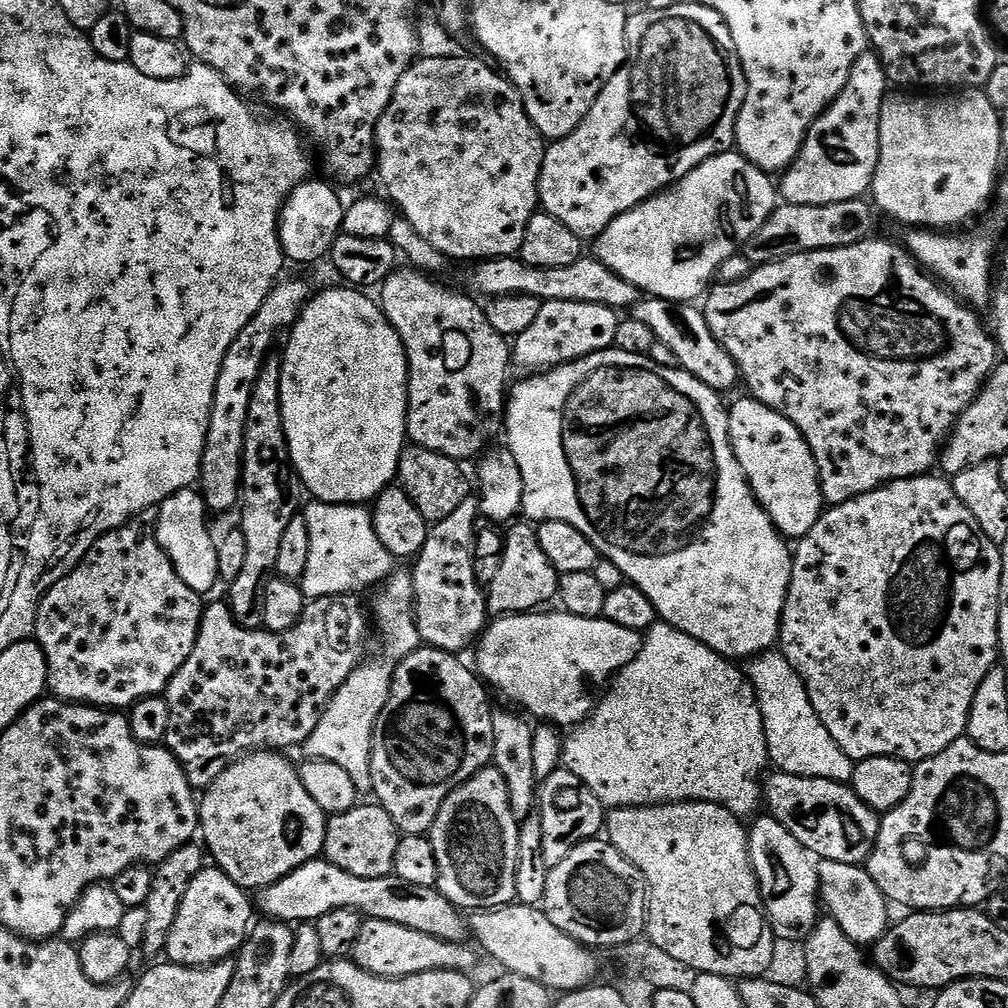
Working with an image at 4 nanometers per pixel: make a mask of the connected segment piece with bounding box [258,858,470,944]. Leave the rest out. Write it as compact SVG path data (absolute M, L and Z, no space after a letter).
M323 858L306 862L269 888L259 889L258 908L264 911L267 919L285 922L315 922L330 914L330 910L353 908L361 917L398 922L398 926L410 926L410 930L422 930L422 934L434 934L434 938L455 944L461 943L470 932L465 913L451 904L439 888L410 886L410 882L402 882L394 874L382 878L354 878L354 874L338 870L338 866Z

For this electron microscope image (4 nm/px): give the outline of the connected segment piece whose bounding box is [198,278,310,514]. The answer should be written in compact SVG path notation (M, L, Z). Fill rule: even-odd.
M281 279L266 298L266 302L262 302L258 314L254 314L254 318L250 318L242 334L234 338L222 362L222 370L218 374L218 386L214 390L208 436L204 439L204 453L198 481L199 491L204 497L204 507L209 513L228 512L231 508L233 511L240 503L240 485L244 470L246 410L250 406L252 387L265 360L273 351L272 343L276 340L276 332L283 333L291 329L309 299L310 291L308 292L306 281Z

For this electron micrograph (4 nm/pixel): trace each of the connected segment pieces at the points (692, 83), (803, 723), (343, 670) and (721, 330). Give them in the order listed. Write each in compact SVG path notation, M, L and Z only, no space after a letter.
M682 2L678 6L670 6L670 10L648 8L643 11L633 11L626 22L628 56L625 58L623 66L604 83L604 88L598 94L594 106L590 106L590 110L581 124L566 138L549 143L544 154L540 175L539 207L543 211L549 212L554 218L558 218L558 222L562 222L562 226L570 226L570 230L574 230L574 234L578 234L581 238L600 236L610 226L610 222L614 222L630 209L637 208L643 200L648 200L657 192L663 192L665 188L673 187L702 162L715 156L721 156L724 152L733 151L736 143L736 119L744 101L746 85L744 72L740 68L740 59L736 56L734 42L730 38L730 30L726 26L722 14L702 6L698 2L692 2L692 4Z
M769 650L751 657L746 664L746 675L762 710L769 761L776 764L779 771L791 776L851 781L854 762L842 750L842 746L834 742L822 718L818 718L802 678L796 673L794 666L790 666L784 653Z
M353 594L350 596L331 596L330 598L308 600L305 603L303 614L300 615L300 620L293 628L285 632L270 632L264 628L243 628L232 617L231 611L226 610L223 603L220 603L221 605L211 605L209 603L205 607L200 619L198 638L194 642L194 650L190 650L190 658L186 658L186 662L178 670L178 674L174 674L174 678L166 689L166 699L170 706L170 730L166 730L163 747L174 754L174 758L182 766L182 770L186 774L186 778L193 790L209 788L214 782L214 778L218 778L218 774L222 774L222 770L226 770L235 760L239 760L241 756L249 752L288 750L284 748L299 749L310 738L310 734L314 734L314 730L318 726L326 706L332 701L334 694L342 686L342 682L346 682L346 678L350 678L353 670L365 659L364 643L368 640L370 616L366 608L366 613L364 613L364 608L360 605L360 599L359 595Z
M869 238L854 246L814 250L787 256L773 264L753 267L742 282L716 284L702 304L712 337L734 358L743 387L748 387L751 399L762 402L770 410L782 414L806 438L820 471L820 489L825 505L841 504L884 484L915 476L929 475L937 467L941 451L961 414L976 400L998 363L998 345L993 333L984 329L981 313L953 294L935 276L921 268L903 243Z

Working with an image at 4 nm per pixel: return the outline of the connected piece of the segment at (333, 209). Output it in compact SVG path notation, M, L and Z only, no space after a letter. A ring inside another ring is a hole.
M309 178L304 183L291 192L284 207L280 210L280 245L284 251L285 257L289 261L292 260L296 264L312 264L315 260L320 260L329 255L332 250L332 244L336 241L336 237L341 235L344 226L344 209L345 201L340 201L340 196L327 184L324 180L315 180Z

